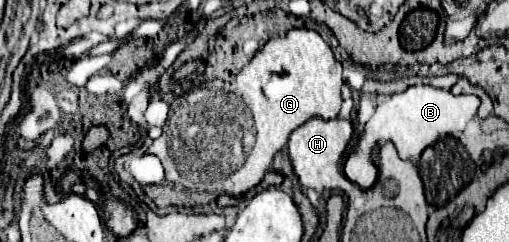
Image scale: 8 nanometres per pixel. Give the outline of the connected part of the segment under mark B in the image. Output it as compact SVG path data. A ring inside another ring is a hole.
M427 84L409 86L405 92L385 96L379 102L371 120L365 124L361 138L357 142L357 148L349 154L349 158L345 162L347 178L351 182L355 182L357 186L361 186L363 190L371 188L375 178L377 178L377 168L371 162L371 152L377 144L383 144L387 140L391 140L395 144L399 158L411 160L413 164L417 164L421 152L427 146L435 144L439 138L443 138L447 134L465 130L467 122L477 114L477 108L479 108L479 98L475 94L453 96L449 90L433 88L433 86L427 86Z

